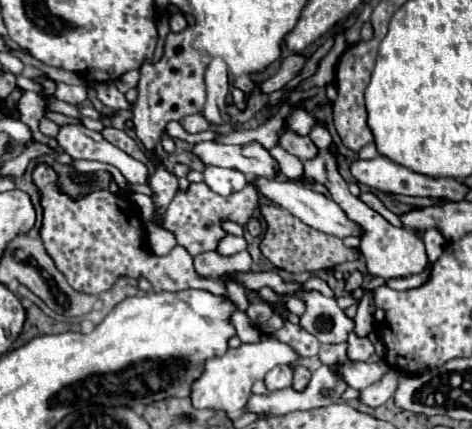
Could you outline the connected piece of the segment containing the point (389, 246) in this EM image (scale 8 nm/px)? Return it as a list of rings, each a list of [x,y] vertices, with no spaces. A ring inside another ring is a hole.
[[[315,127],[309,133],[309,139],[319,147],[319,155],[311,161],[303,163],[303,173],[307,177],[313,177],[317,183],[323,183],[329,193],[333,195],[333,201],[347,213],[349,219],[357,221],[363,227],[363,235],[361,235],[361,245],[359,251],[365,259],[367,271],[375,277],[383,277],[383,279],[397,279],[397,277],[409,277],[409,275],[417,275],[427,267],[427,255],[425,255],[425,245],[423,241],[405,227],[393,227],[391,223],[387,223],[377,211],[373,211],[371,207],[367,207],[363,201],[359,201],[357,197],[353,197],[347,189],[347,183],[343,181],[343,177],[337,171],[335,165],[335,155],[329,153],[329,145],[333,143],[331,133],[325,127]]]

